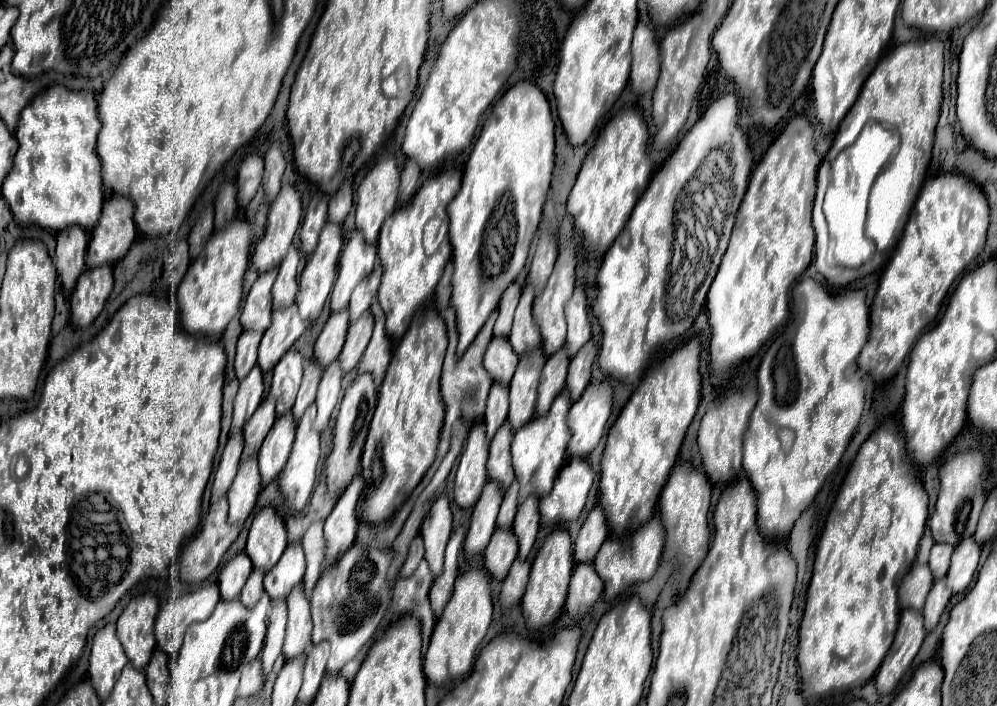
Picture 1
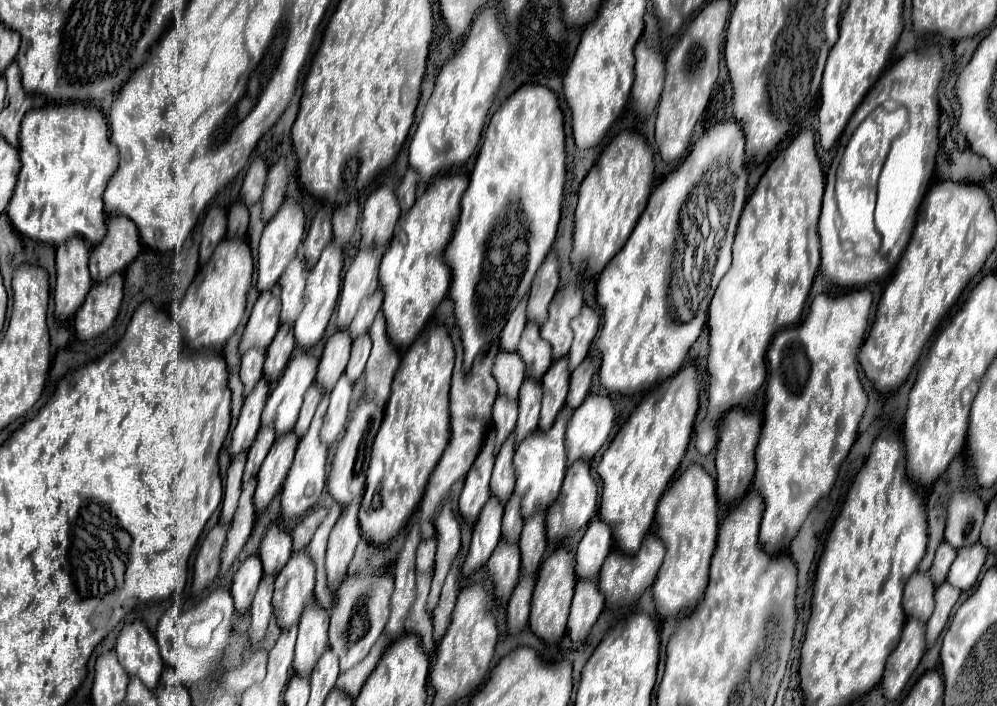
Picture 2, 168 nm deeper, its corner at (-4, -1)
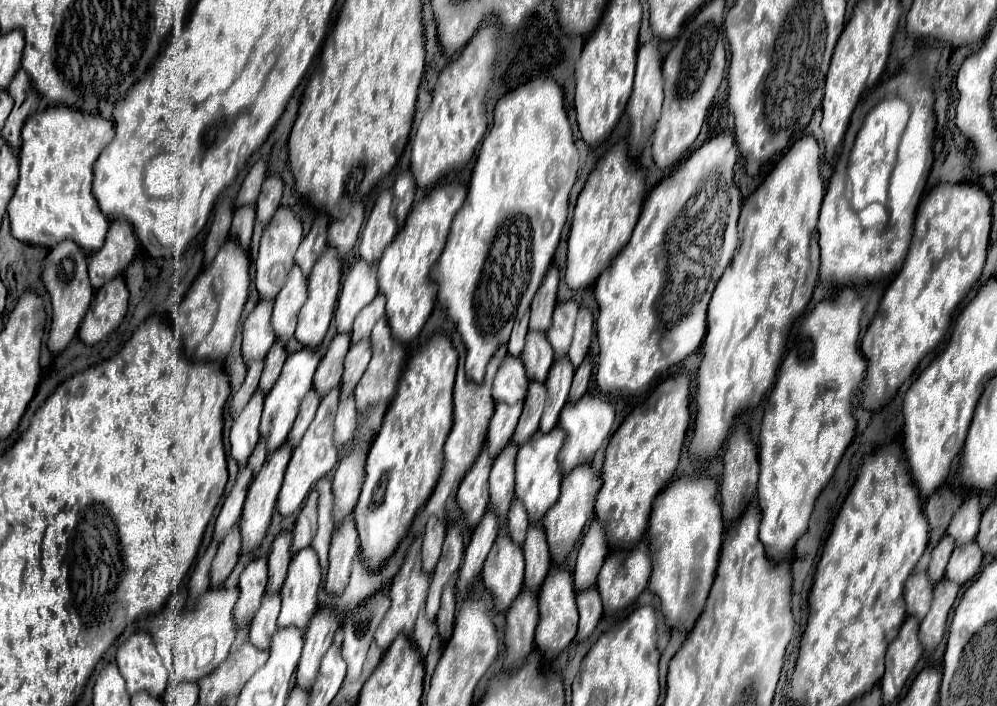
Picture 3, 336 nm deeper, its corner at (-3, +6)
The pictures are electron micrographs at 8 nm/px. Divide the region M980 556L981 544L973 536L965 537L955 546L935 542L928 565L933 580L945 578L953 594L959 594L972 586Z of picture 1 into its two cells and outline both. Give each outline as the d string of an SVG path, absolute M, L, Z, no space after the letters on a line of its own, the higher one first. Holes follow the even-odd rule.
M973 536L965 537L955 545L952 553L951 565L945 575L947 585L953 594L969 590L972 586L981 556L981 544Z
M934 543L930 551L928 565L933 580L945 578L951 565L952 553L955 546L950 543Z

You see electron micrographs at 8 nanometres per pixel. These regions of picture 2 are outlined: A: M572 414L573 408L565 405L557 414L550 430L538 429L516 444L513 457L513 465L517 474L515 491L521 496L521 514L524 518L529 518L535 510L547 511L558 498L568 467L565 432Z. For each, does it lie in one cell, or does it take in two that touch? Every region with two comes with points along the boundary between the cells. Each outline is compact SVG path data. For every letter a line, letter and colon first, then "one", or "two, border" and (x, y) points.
A: one

